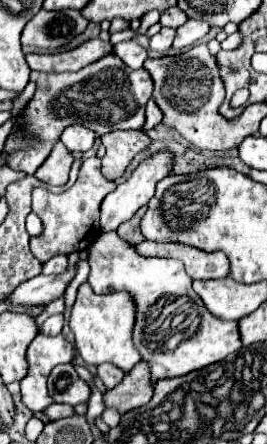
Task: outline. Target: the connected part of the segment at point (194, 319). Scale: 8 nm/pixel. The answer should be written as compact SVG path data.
M115 231L101 233L99 239L89 247L89 253L89 285L93 291L105 293L105 289L125 289L135 299L137 321L133 341L141 357L151 367L153 383L163 377L179 377L203 369L243 347L237 321L221 321L219 317L213 317L209 309L205 309L201 297L197 297L197 293L191 289L191 279L181 261L141 257Z

